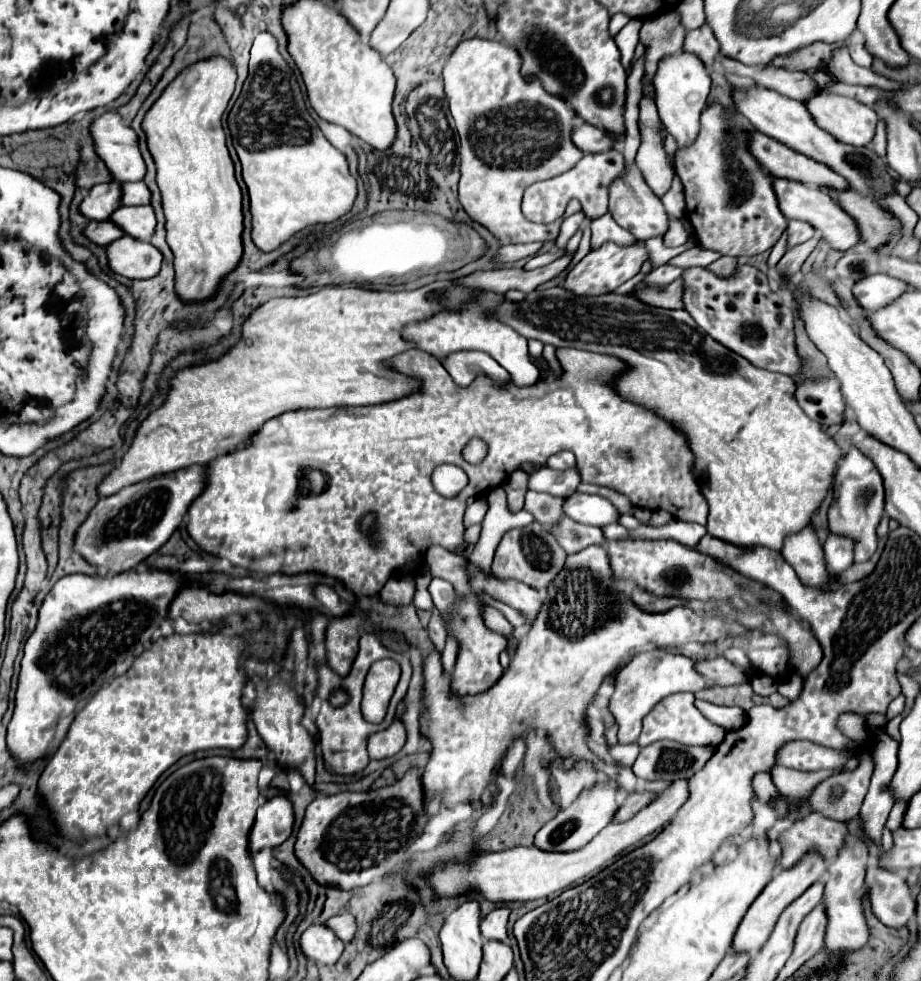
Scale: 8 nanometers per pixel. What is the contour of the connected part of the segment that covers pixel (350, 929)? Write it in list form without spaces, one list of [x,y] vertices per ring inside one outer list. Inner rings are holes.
[[[339,914],[339,916],[333,916],[325,922],[325,926],[329,930],[333,930],[333,934],[343,940],[343,942],[351,942],[351,938],[355,936],[355,930],[357,930],[357,924],[355,924],[355,918],[351,914]]]

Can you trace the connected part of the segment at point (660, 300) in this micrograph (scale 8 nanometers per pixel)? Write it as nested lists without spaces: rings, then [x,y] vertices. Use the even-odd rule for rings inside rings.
[[[677,278],[667,286],[645,286],[641,290],[635,288],[631,294],[635,294],[639,302],[647,302],[649,306],[683,310],[683,278]]]

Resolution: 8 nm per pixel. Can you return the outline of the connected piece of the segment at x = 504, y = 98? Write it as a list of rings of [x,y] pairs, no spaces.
[[[465,38],[457,44],[457,48],[453,50],[453,54],[449,56],[445,68],[443,68],[443,78],[445,78],[445,96],[449,100],[449,112],[451,116],[455,118],[455,124],[457,124],[457,134],[461,138],[461,144],[459,144],[459,170],[461,170],[461,178],[459,178],[459,202],[463,206],[463,210],[471,216],[471,220],[479,222],[481,226],[485,226],[497,240],[501,246],[505,244],[527,244],[527,242],[543,242],[543,240],[555,240],[557,234],[559,234],[559,226],[563,222],[563,218],[555,220],[553,224],[533,224],[529,222],[523,212],[521,212],[521,198],[523,198],[523,190],[527,186],[531,186],[533,182],[537,180],[549,180],[553,176],[559,176],[567,170],[571,170],[583,156],[581,150],[577,150],[577,146],[571,142],[571,128],[573,128],[573,118],[575,118],[575,112],[565,106],[565,102],[549,92],[545,92],[545,88],[539,84],[539,82],[525,82],[525,78],[521,76],[521,56],[519,52],[513,48],[513,46],[507,46],[499,40],[485,40],[485,38]]]

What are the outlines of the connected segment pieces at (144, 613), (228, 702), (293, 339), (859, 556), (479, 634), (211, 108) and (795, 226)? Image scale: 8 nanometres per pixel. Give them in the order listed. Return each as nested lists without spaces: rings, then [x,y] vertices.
[[[131,570],[113,576],[85,576],[71,574],[61,578],[39,610],[39,620],[33,634],[25,642],[25,654],[21,660],[19,686],[15,694],[15,712],[7,728],[7,744],[17,762],[35,762],[39,760],[49,742],[55,736],[55,728],[61,718],[75,712],[81,692],[107,668],[115,664],[115,674],[131,666],[131,660],[139,656],[153,640],[153,634],[159,630],[161,622],[167,616],[167,608],[187,578],[179,578],[163,570]]]
[[[215,626],[209,632],[171,634],[155,640],[125,674],[103,686],[75,716],[67,738],[61,742],[41,774],[39,792],[53,810],[61,832],[69,838],[101,836],[105,834],[105,828],[119,824],[123,814],[137,810],[139,802],[157,778],[181,756],[207,748],[241,748],[247,740],[249,720],[249,708],[241,704],[243,688],[249,680],[245,662],[249,658],[267,662],[275,654],[285,656],[289,638],[291,632],[279,634],[267,626],[247,630],[239,638],[229,638],[221,632],[221,626]]]
[[[451,280],[433,282],[413,292],[375,292],[353,286],[325,286],[315,294],[301,298],[273,298],[255,308],[243,322],[241,340],[217,360],[181,368],[169,380],[167,400],[153,410],[137,428],[129,450],[97,486],[97,494],[111,496],[123,486],[149,480],[161,474],[177,472],[189,466],[203,466],[213,458],[227,454],[263,426],[263,422],[299,408],[331,406],[369,406],[403,398],[419,388],[415,378],[387,370],[385,360],[399,352],[411,350],[413,344],[403,340],[399,328],[425,320],[443,308],[457,308],[475,290],[461,288]]]
[[[851,448],[839,466],[833,494],[835,494],[835,500],[829,508],[831,532],[855,538],[857,540],[855,560],[857,562],[869,560],[873,556],[873,552],[877,550],[875,528],[883,516],[883,502],[885,502],[885,490],[883,490],[883,480],[879,478],[879,470],[875,470],[875,464],[871,460],[867,460],[867,456],[859,454],[859,450],[855,450],[855,448]]]
[[[441,578],[431,580],[429,592],[433,596],[435,608],[441,612],[445,628],[459,642],[457,664],[455,664],[455,670],[451,676],[451,694],[453,696],[473,696],[473,694],[489,690],[503,674],[503,668],[499,664],[499,654],[501,654],[501,650],[507,648],[507,638],[503,638],[503,634],[495,634],[493,630],[487,630],[487,626],[483,626],[483,622],[479,622],[479,610],[483,610],[483,606],[487,606],[487,604],[483,604],[475,594],[467,594],[467,596],[459,598],[455,588]]]
[[[211,56],[183,68],[177,78],[163,90],[163,94],[145,112],[141,128],[147,136],[147,148],[157,166],[157,184],[161,190],[161,204],[167,218],[167,244],[175,254],[175,288],[181,300],[197,302],[213,296],[221,278],[231,272],[241,254],[241,188],[235,180],[233,160],[225,146],[225,132],[221,128],[221,114],[235,88],[235,66],[223,56]]]
[[[789,220],[787,232],[789,232],[789,246],[797,246],[797,244],[809,240],[815,234],[815,228],[801,220]]]

